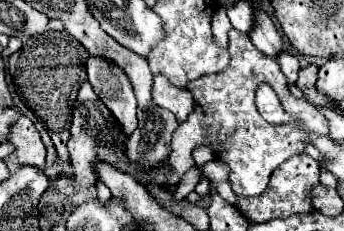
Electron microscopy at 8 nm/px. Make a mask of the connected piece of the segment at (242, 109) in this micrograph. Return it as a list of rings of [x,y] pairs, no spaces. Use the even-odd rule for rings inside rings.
[[[231,30],[229,32],[229,54],[231,54],[231,62],[221,74],[197,78],[187,86],[187,90],[191,90],[195,98],[195,110],[181,124],[181,128],[173,134],[171,156],[169,156],[173,160],[173,172],[167,182],[171,184],[171,182],[181,180],[181,176],[187,172],[191,164],[189,162],[191,150],[197,144],[205,144],[213,148],[219,160],[229,164],[231,168],[229,180],[231,180],[233,192],[239,196],[257,196],[267,188],[269,176],[279,164],[283,164],[293,154],[303,152],[303,148],[307,146],[309,130],[315,134],[327,134],[327,120],[309,102],[299,100],[289,92],[289,80],[281,72],[277,60],[269,60],[267,56],[261,56],[261,52],[253,46],[249,36],[237,30]],[[259,84],[269,84],[277,92],[277,96],[283,100],[289,98],[289,104],[283,104],[283,106],[301,124],[293,122],[293,124],[275,126],[275,124],[265,122],[253,102],[255,90]]]

